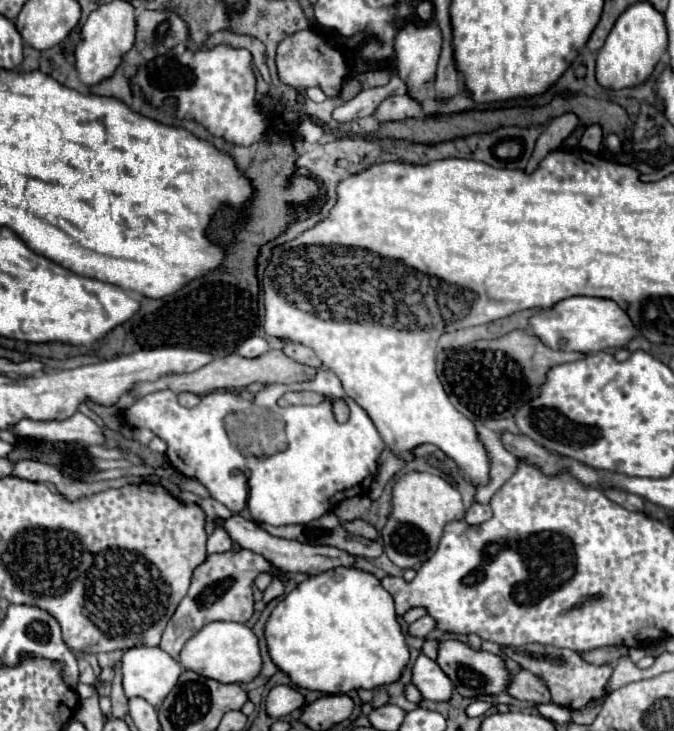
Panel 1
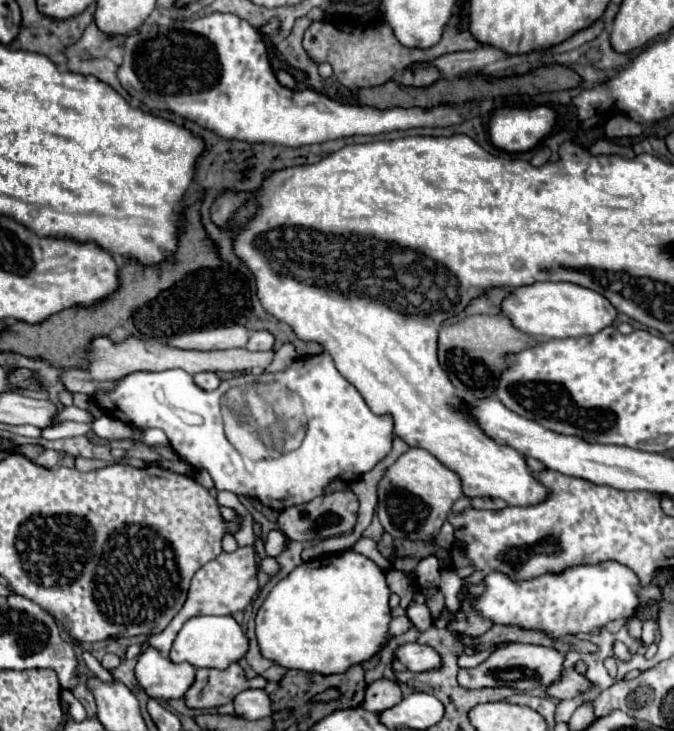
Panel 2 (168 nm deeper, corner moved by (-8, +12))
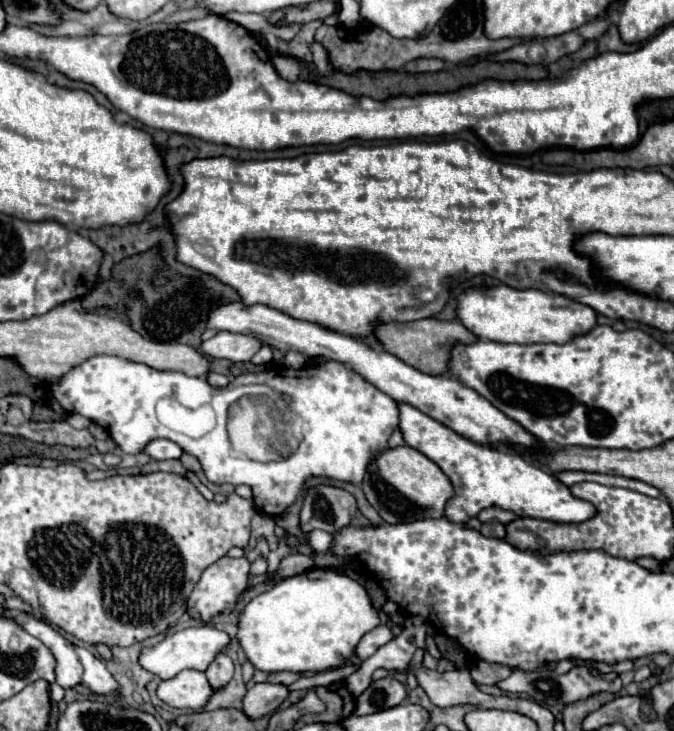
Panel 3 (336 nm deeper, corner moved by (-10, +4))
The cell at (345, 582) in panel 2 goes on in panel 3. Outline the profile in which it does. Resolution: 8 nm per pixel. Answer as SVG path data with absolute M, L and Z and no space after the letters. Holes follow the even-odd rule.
M312 568L252 598L238 612L236 640L248 662L262 672L322 672L342 666L358 640L380 624L368 592L352 578Z

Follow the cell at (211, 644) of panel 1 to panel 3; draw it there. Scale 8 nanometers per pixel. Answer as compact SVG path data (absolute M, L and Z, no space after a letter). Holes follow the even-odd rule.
M214 626L186 628L186 630L180 630L180 632L172 634L172 636L162 638L162 640L160 640L158 644L154 644L154 646L142 648L142 650L140 650L140 656L138 656L138 664L140 664L146 672L158 676L160 680L170 680L170 678L174 678L178 672L188 670L188 668L204 672L204 670L210 666L210 662L214 660L214 656L216 656L220 650L226 650L228 642L230 642L228 634L216 630Z

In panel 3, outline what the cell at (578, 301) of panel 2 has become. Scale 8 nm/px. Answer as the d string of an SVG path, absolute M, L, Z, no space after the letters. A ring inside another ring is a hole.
M506 284L468 288L458 296L456 320L474 336L506 344L564 344L576 334L584 334L596 326L596 312L566 296L552 296L542 290L516 290Z

